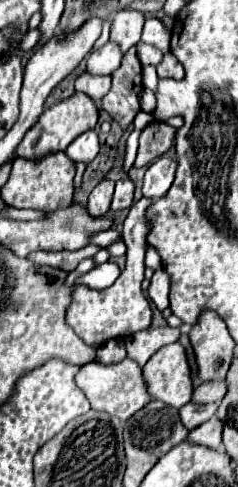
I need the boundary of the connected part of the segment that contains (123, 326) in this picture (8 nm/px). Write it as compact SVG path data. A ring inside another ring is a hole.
M141 197L131 209L123 223L123 241L127 245L127 267L119 275L119 279L101 291L89 289L89 287L75 287L71 307L67 309L67 325L87 343L87 345L103 345L109 339L121 339L129 337L141 329L147 329L151 325L151 307L141 291L143 281L143 259L147 251L147 205L151 205L151 199Z

